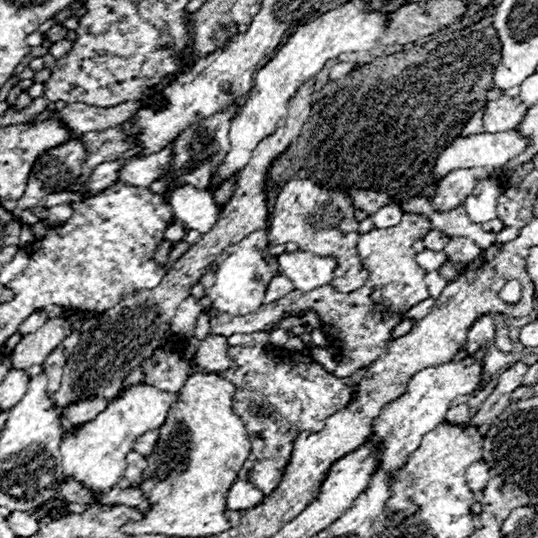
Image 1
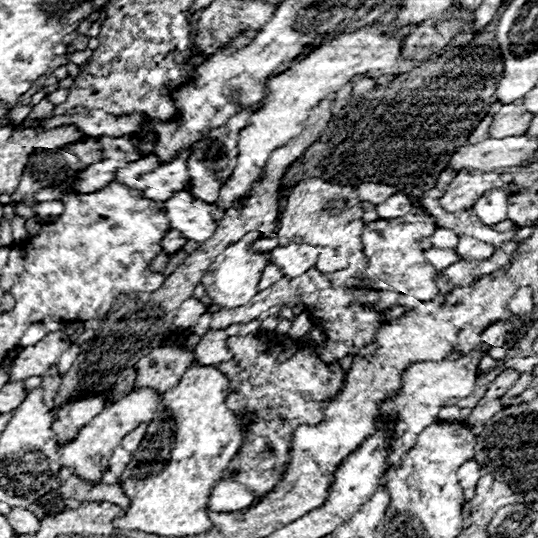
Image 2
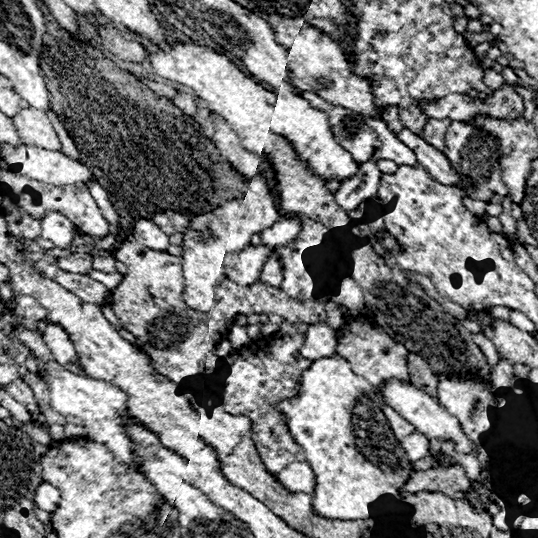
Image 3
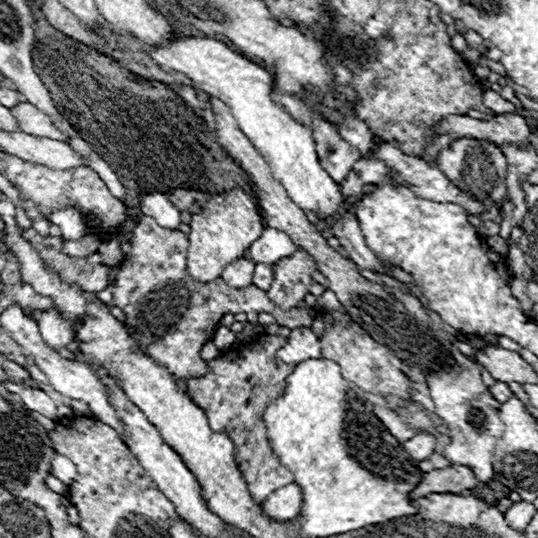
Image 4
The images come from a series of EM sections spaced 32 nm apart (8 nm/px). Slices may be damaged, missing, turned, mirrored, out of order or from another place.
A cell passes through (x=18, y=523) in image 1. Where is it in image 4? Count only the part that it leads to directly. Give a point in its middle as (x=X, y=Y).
(x=518, y=517)

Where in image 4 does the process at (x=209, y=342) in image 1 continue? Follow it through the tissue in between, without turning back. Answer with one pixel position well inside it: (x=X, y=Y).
(x=301, y=345)

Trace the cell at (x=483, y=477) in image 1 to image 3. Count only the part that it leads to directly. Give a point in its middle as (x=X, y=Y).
(x=46, y=497)

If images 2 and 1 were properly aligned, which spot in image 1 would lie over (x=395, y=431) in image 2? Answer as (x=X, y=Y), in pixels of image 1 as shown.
(x=399, y=433)

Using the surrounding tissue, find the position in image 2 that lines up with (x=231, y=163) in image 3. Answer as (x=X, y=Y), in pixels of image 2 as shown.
(x=312, y=144)

